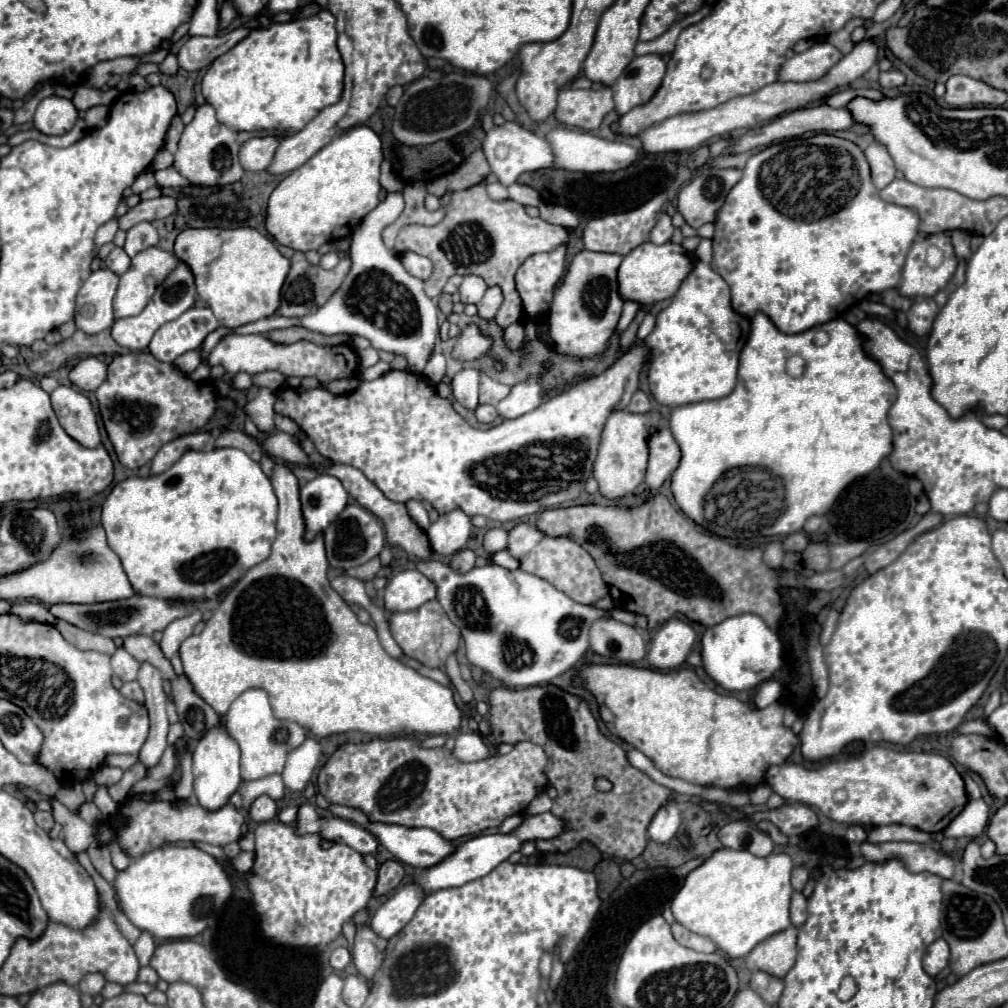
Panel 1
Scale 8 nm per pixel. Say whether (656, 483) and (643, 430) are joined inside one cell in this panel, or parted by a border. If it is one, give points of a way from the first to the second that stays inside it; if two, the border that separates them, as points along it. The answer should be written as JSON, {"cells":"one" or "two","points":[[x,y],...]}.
{"cells":"two","points":[[644,485],[645,474],[647,471],[649,461],[649,440],[652,438],[652,435],[655,435],[661,429],[661,426],[665,423]]}

